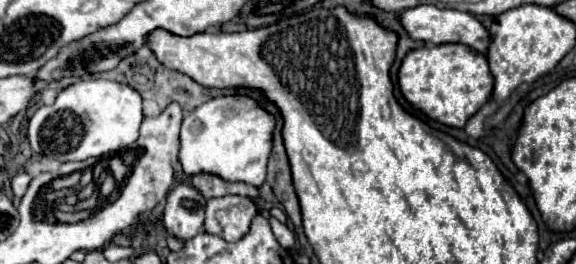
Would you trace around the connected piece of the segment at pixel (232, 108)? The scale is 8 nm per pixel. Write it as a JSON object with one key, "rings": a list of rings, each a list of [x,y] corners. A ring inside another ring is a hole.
{"rings":[[[246,94],[218,96],[186,112],[180,130],[180,164],[192,176],[200,172],[216,174],[230,182],[260,186],[266,180],[266,164],[272,152],[276,118],[262,104]]]}

